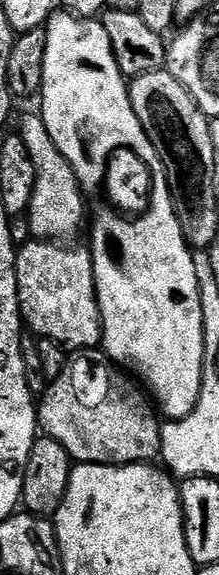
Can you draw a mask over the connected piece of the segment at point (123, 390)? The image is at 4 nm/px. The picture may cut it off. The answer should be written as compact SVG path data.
M103 349L73 353L68 365L64 367L62 376L51 379L49 386L52 387L45 392L44 399L39 399L38 402L38 422L47 437L53 438L55 442L62 444L62 448L66 448L68 457L73 463L94 466L134 466L152 464L160 458L162 422L157 411L150 405L149 395L127 373L117 369Z

